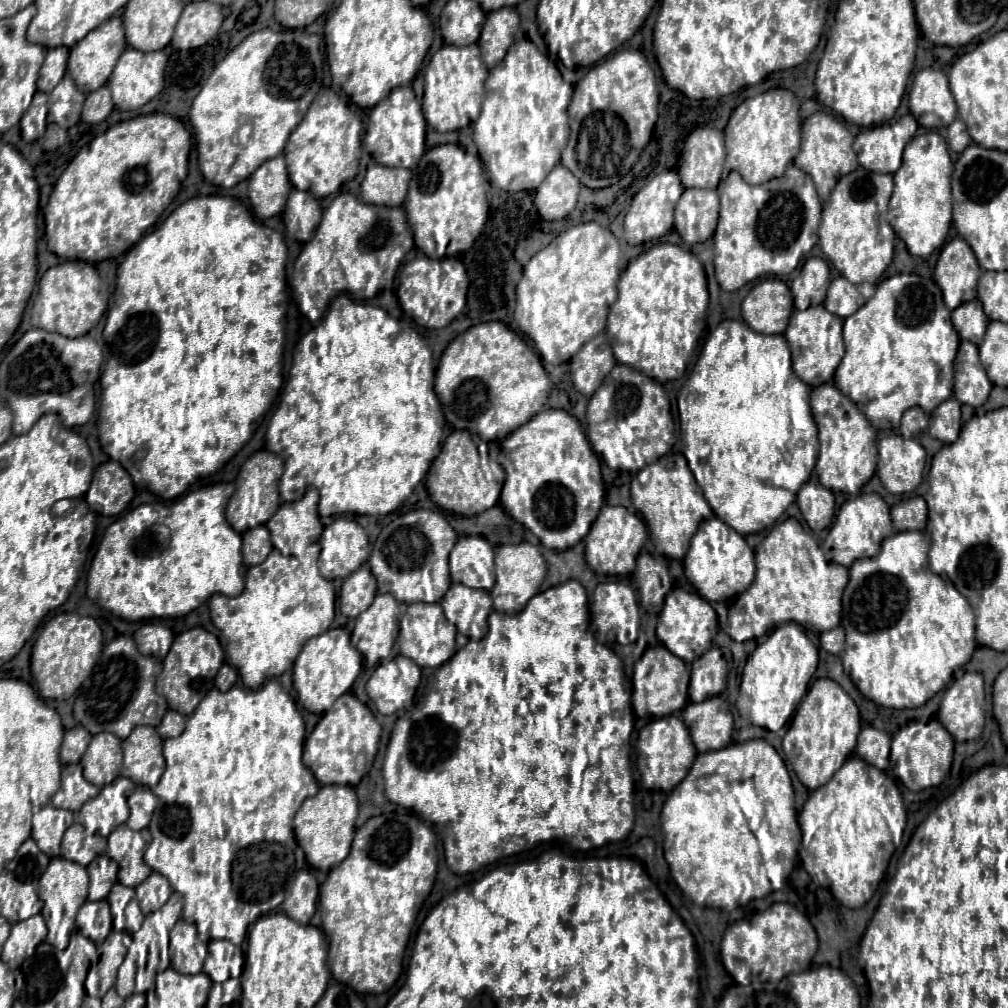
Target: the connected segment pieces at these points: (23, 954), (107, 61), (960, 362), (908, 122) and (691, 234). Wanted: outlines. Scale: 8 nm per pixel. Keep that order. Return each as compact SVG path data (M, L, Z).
M40 914L16 922L3 946L1 960L13 970L18 969L26 958L30 958L36 946L46 938L46 924Z
M110 18L98 28L94 28L86 38L82 38L76 46L70 48L70 58L68 58L68 74L72 76L76 88L84 94L90 94L104 86L114 70L114 64L118 62L118 56L124 52L126 42L124 42L124 32L122 32L122 20L120 18Z
M960 342L954 360L954 398L968 406L982 406L992 390L992 382L980 364L978 348L970 342Z
M906 114L894 122L880 124L860 132L854 140L858 162L872 172L894 174L902 164L902 150L916 134L918 122Z
M686 188L682 200L678 200L674 210L674 228L686 244L704 242L714 234L714 224L718 222L718 192L706 188Z

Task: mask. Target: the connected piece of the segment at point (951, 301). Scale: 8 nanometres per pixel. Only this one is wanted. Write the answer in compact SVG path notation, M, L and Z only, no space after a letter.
M950 240L938 256L934 268L934 280L944 294L944 302L950 310L958 304L976 298L976 282L982 274L972 248L962 240Z

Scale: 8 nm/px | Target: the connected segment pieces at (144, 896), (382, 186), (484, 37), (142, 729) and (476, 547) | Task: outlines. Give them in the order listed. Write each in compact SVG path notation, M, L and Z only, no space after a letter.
M152 872L140 886L136 886L136 898L144 914L156 912L170 898L170 894L172 894L170 882L158 872Z
M370 164L360 186L360 196L366 204L400 206L406 198L410 170Z
M510 6L494 10L486 16L486 24L478 38L478 46L482 52L482 60L488 68L494 68L506 56L514 40L514 32L518 30L518 24L520 16Z
M136 726L122 742L124 766L122 776L130 776L134 784L154 788L164 774L162 738L152 726Z
M460 536L450 552L450 576L452 582L464 584L468 588L490 590L494 586L494 548L482 536Z

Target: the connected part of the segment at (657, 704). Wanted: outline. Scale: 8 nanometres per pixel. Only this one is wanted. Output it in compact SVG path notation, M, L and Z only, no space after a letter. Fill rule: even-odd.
M664 646L648 648L636 662L632 676L632 706L638 718L649 720L670 716L688 704L690 666Z

